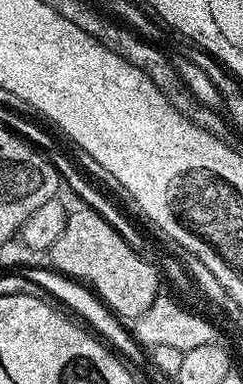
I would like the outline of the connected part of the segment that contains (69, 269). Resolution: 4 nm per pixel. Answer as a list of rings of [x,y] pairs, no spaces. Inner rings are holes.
[[[88,208],[80,209],[66,217],[63,232],[59,232],[59,240],[55,240],[47,258],[53,261],[58,275],[73,278],[89,287],[121,320],[143,317],[162,293],[163,278],[158,267],[133,251],[103,216]]]

